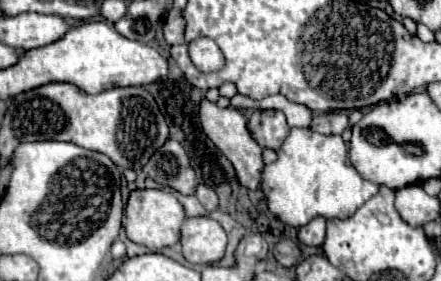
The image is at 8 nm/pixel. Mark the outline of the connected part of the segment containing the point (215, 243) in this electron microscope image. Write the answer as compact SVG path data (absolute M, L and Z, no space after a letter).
M191 217L181 225L179 243L189 263L215 263L225 253L227 235L217 221L209 217Z

